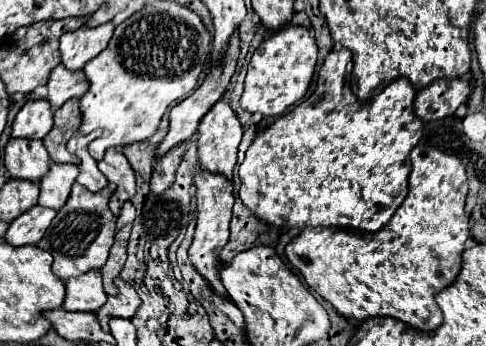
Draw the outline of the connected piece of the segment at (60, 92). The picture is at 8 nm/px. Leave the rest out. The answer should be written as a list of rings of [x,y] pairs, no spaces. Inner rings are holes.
[[[61,64],[51,72],[47,88],[49,88],[49,102],[53,110],[59,110],[67,100],[81,98],[89,90],[89,84],[83,70],[71,72]]]

